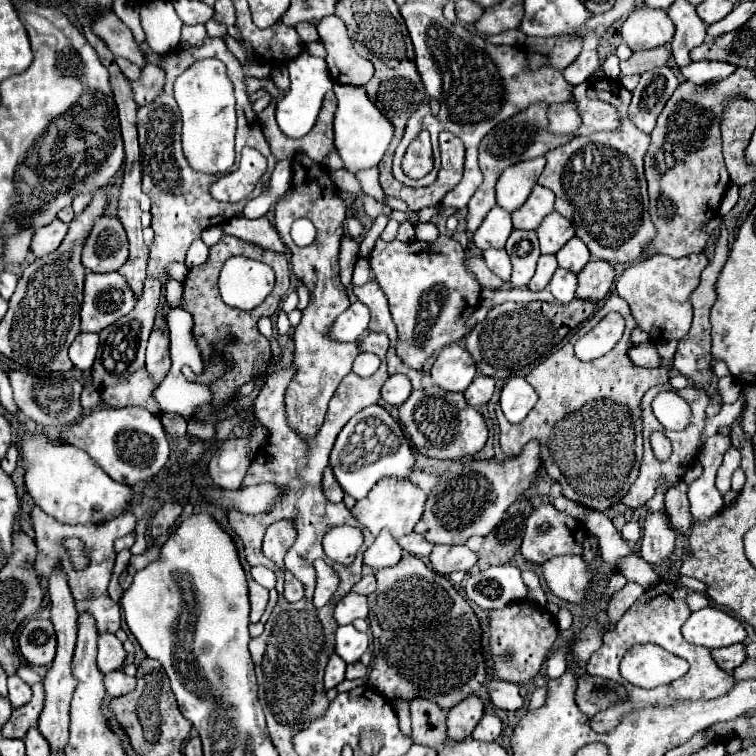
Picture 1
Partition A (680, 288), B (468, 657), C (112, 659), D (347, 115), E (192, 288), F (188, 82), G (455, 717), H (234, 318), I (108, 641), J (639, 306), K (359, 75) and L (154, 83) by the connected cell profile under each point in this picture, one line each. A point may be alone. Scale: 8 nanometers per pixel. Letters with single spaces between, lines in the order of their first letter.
A J
B
C I
D
E H
F
G
K
L

